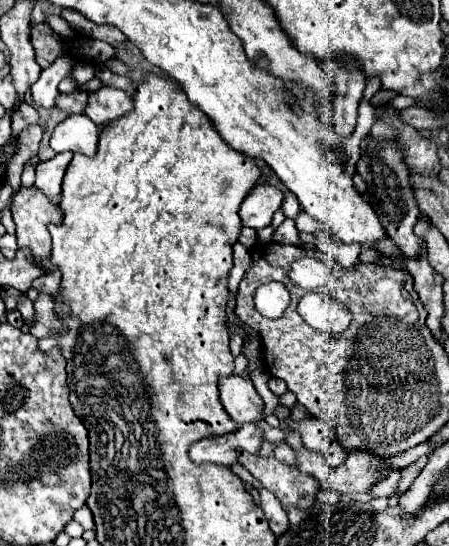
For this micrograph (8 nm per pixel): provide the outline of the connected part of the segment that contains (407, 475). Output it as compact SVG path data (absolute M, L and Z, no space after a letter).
M429 455L420 457L415 463L410 464L409 466L401 470L402 476L399 482L398 489L395 491L395 494L404 493L409 488L409 486L427 464L428 457Z

